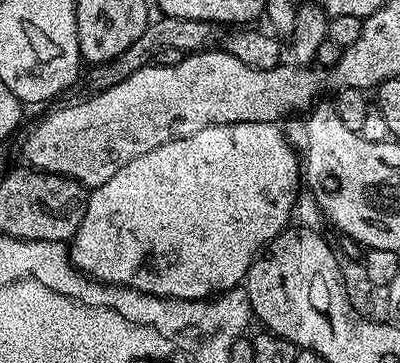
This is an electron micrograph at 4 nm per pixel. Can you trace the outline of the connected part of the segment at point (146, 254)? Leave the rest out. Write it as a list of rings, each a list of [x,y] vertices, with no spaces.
[[[274,121],[269,123],[229,123],[214,125],[196,131],[194,135],[185,135],[176,141],[157,147],[152,153],[137,155],[117,175],[105,179],[105,183],[94,186],[90,190],[85,207],[85,219],[81,219],[81,227],[77,227],[77,235],[69,242],[69,260],[80,273],[93,281],[101,281],[104,285],[121,285],[124,290],[137,290],[149,295],[157,295],[160,299],[176,297],[186,301],[202,301],[216,295],[238,290],[247,280],[247,272],[256,257],[267,248],[277,234],[288,228],[291,212],[295,209],[295,200],[301,189],[301,157],[295,154],[293,146],[287,142],[285,134]]]

